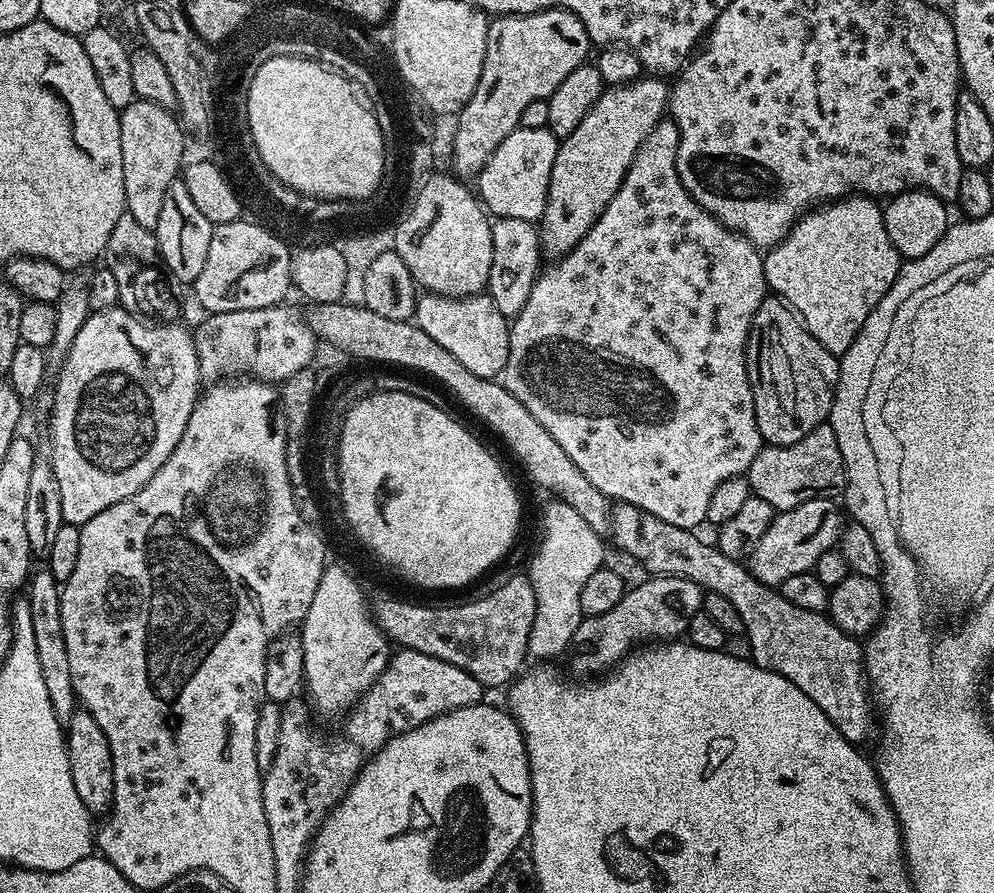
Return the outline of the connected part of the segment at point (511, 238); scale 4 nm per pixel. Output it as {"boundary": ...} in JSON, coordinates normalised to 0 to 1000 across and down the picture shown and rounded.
{"boundary":[[[498,243],[495,246],[495,270],[497,284],[493,293],[493,311],[489,329],[505,347],[505,352],[517,356],[529,343],[533,325],[545,303],[545,283],[543,281],[543,256],[536,247],[529,244]]]}

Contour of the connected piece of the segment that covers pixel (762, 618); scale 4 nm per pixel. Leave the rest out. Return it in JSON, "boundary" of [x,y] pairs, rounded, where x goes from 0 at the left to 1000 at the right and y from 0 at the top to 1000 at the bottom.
{"boundary":[[[619,563],[614,571],[614,583],[613,583],[613,595],[619,607],[619,609],[632,622],[636,623],[638,626],[642,627],[654,642],[655,644],[667,644],[667,645],[684,645],[691,649],[697,651],[703,654],[707,661],[710,663],[716,663],[720,665],[725,665],[726,670],[731,670],[735,675],[737,675],[738,681],[742,683],[742,688],[746,691],[748,711],[753,717],[754,723],[754,736],[757,741],[763,747],[771,750],[775,750],[777,754],[783,754],[784,757],[791,758],[795,764],[799,765],[799,768],[803,768],[803,773],[807,773],[807,777],[811,777],[811,782],[815,782],[823,791],[823,795],[827,795],[827,800],[831,800],[831,804],[835,804],[835,809],[839,809],[839,813],[847,822],[847,826],[851,826],[856,833],[865,835],[868,834],[868,829],[872,826],[877,820],[877,797],[879,802],[879,788],[875,783],[875,770],[871,765],[871,749],[869,747],[869,728],[866,718],[862,713],[856,712],[848,708],[846,703],[839,698],[838,694],[834,694],[829,685],[820,685],[819,683],[806,683],[804,679],[798,679],[795,674],[791,673],[791,670],[787,670],[785,663],[780,661],[776,655],[763,652],[759,647],[758,643],[752,636],[749,630],[743,627],[738,627],[732,625],[723,616],[723,614],[717,608],[708,607],[699,595],[693,591],[677,589],[672,585],[666,583],[664,580],[658,579],[646,571],[644,568],[640,568],[637,564],[625,564]]]}

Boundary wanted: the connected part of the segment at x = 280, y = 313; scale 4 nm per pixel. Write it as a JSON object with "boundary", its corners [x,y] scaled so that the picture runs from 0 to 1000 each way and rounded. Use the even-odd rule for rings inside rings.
{"boundary":[[[285,338],[274,345],[206,353],[204,355],[206,358],[193,372],[202,422],[206,427],[213,428],[218,423],[237,423],[242,419],[248,419],[267,428],[285,428],[288,423],[292,423],[292,419],[298,419],[300,414],[311,411],[315,406],[314,398],[318,394],[320,377],[314,373],[307,351],[289,343],[290,340]]]}

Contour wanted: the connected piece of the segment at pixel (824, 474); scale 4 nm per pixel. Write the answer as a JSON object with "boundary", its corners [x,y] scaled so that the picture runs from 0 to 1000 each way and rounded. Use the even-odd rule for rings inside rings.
{"boundary":[[[836,474],[824,475],[811,486],[811,490],[803,490],[803,495],[798,497],[766,501],[759,517],[755,517],[751,536],[757,546],[757,554],[767,558],[767,562],[775,562],[782,573],[807,567],[807,562],[844,557],[849,549],[851,531],[847,504]]]}

